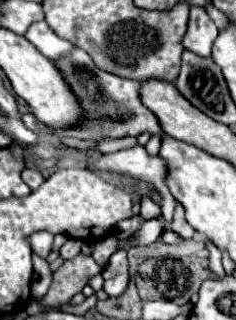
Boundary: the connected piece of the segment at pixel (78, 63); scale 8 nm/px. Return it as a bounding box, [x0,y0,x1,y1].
[56,47,160,141]

